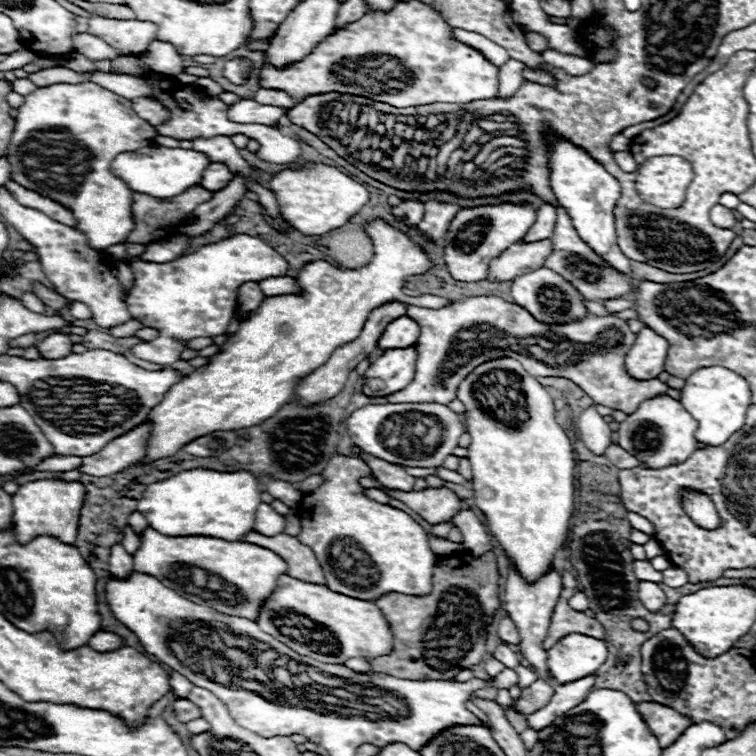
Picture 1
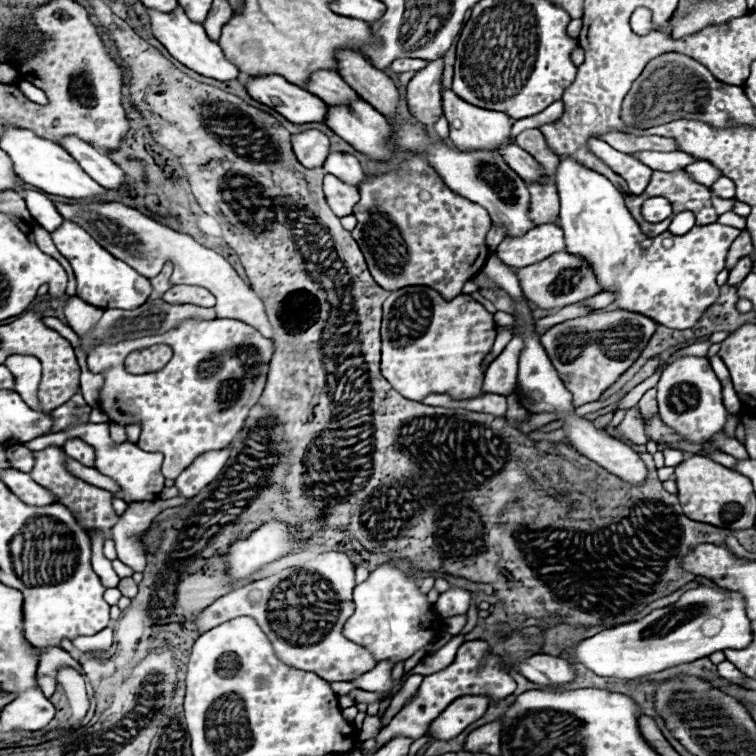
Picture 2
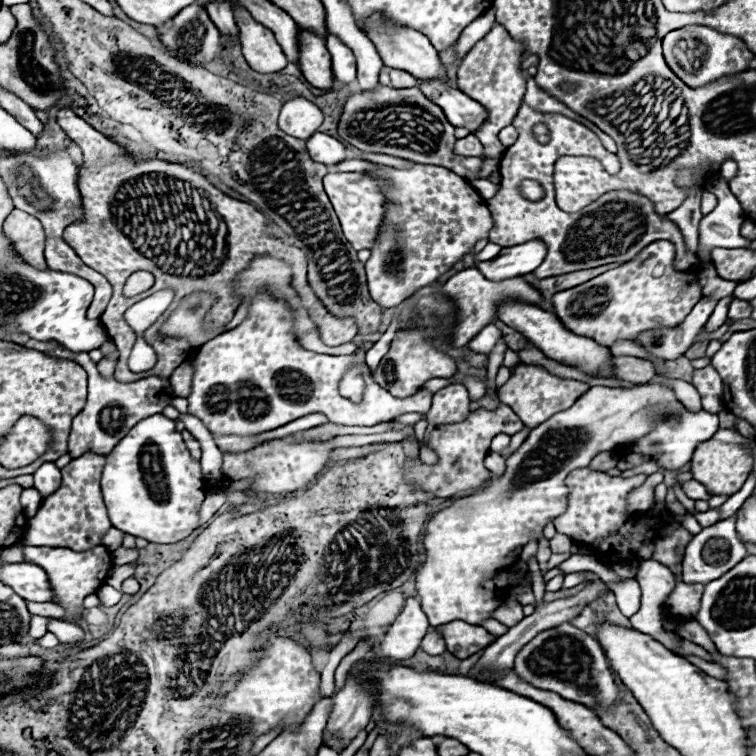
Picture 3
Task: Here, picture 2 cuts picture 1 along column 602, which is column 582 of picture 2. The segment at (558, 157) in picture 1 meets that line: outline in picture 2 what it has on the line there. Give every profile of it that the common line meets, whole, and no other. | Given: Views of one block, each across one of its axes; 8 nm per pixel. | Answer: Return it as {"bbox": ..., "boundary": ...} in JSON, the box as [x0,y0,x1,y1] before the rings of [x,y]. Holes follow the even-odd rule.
{"bbox":[556,158,740,330],"boundary":[[[564,158],[558,164],[556,184],[560,194],[560,228],[564,230],[564,236],[568,236],[568,252],[590,262],[602,290],[618,294],[614,304],[620,310],[640,312],[652,318],[656,324],[662,324],[672,330],[688,330],[696,324],[696,320],[700,320],[706,308],[718,300],[720,288],[716,284],[716,276],[726,266],[728,248],[740,234],[738,228],[714,222],[708,226],[694,226],[684,236],[662,232],[656,238],[648,238],[646,234],[642,234],[640,226],[626,210],[622,194],[606,176],[582,168],[570,158]]]}

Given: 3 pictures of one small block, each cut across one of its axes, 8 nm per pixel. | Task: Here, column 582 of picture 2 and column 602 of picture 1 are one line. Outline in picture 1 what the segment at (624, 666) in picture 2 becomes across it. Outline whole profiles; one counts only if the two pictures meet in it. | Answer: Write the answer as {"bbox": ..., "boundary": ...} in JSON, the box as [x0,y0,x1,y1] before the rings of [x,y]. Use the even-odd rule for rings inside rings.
{"bbox":[548,634,608,684],"boundary":[[[568,634],[548,650],[548,670],[558,684],[594,674],[608,658],[604,640],[584,634]]]}

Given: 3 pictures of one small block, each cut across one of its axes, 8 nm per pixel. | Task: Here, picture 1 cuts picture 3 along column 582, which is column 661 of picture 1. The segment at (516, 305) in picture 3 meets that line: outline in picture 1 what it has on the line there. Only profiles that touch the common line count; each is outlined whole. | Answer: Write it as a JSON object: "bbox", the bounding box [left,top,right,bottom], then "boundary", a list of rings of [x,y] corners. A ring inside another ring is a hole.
{"bbox":[626,328,668,380],"boundary":[[[642,328],[636,334],[636,344],[626,354],[626,370],[636,380],[652,380],[664,372],[664,362],[668,354],[668,342],[652,332],[650,328]]]}

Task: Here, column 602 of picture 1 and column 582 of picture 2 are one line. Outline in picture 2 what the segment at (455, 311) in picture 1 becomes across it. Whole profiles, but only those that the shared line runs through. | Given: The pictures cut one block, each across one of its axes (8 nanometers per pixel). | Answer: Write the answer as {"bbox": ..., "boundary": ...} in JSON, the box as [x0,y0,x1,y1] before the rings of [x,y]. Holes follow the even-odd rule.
{"bbox":[540,312,656,406],"boundary":[[[592,312],[552,326],[540,336],[540,344],[558,370],[564,386],[572,392],[572,404],[584,406],[600,400],[602,392],[608,390],[608,386],[612,386],[612,382],[616,382],[638,360],[654,332],[656,322],[636,312]]]}

